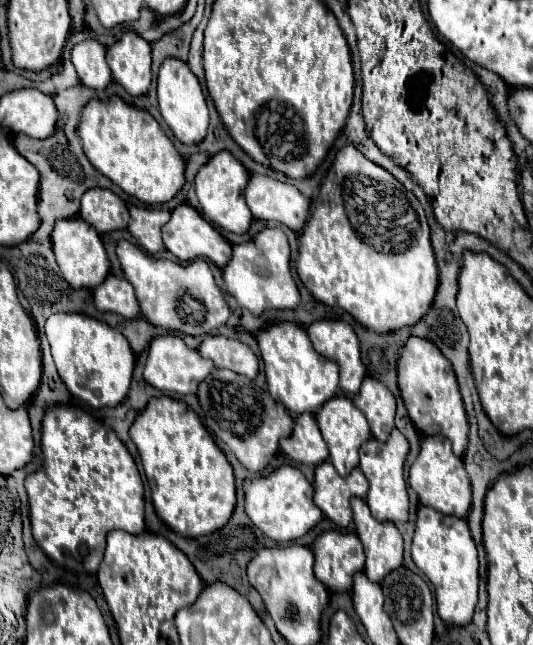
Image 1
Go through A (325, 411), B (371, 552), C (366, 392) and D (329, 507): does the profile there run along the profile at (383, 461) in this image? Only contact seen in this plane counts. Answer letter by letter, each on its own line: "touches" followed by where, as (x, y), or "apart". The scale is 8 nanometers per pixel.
A: touches (359, 449)
B: touches (374, 516)
C: touches (383, 440)
D: touches (366, 479)

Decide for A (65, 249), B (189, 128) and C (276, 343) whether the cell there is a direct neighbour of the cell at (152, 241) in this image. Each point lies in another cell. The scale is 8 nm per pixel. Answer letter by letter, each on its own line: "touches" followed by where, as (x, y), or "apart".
A: apart
B: apart
C: apart

